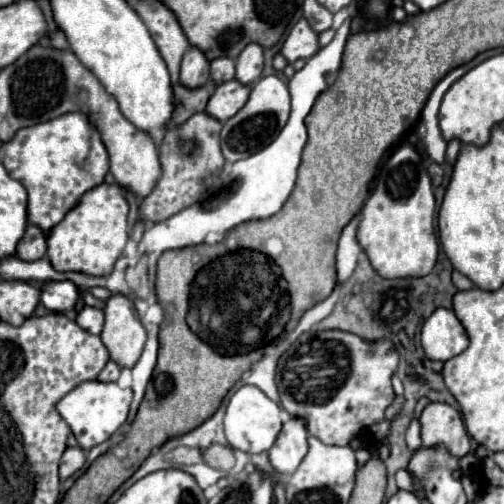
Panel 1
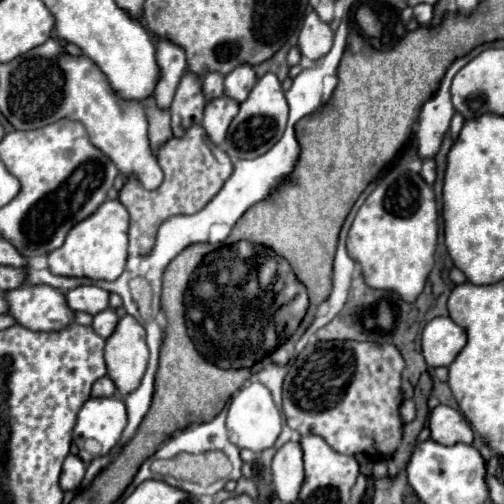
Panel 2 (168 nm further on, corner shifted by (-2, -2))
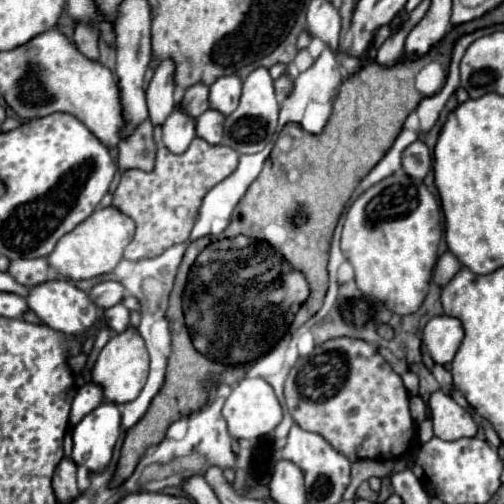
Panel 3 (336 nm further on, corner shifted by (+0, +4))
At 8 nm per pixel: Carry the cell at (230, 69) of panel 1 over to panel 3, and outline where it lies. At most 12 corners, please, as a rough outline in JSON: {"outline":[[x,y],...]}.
{"outline":[[202,82],[184,92],[182,108],[198,118],[206,112],[210,88]]}

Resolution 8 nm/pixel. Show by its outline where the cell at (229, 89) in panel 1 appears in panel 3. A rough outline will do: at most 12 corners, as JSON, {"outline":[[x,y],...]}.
{"outline":[[206,110],[196,118],[196,134],[220,144],[224,114]]}

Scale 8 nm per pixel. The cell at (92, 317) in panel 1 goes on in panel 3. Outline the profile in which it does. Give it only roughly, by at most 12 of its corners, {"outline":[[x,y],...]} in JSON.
{"outline":[[122,304],[104,310],[108,328],[122,332],[130,312]]}

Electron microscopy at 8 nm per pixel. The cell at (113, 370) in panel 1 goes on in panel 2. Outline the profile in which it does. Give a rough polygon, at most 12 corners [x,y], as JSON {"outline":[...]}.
{"outline":[[108,376],[94,382],[92,396],[112,396],[116,386]]}

